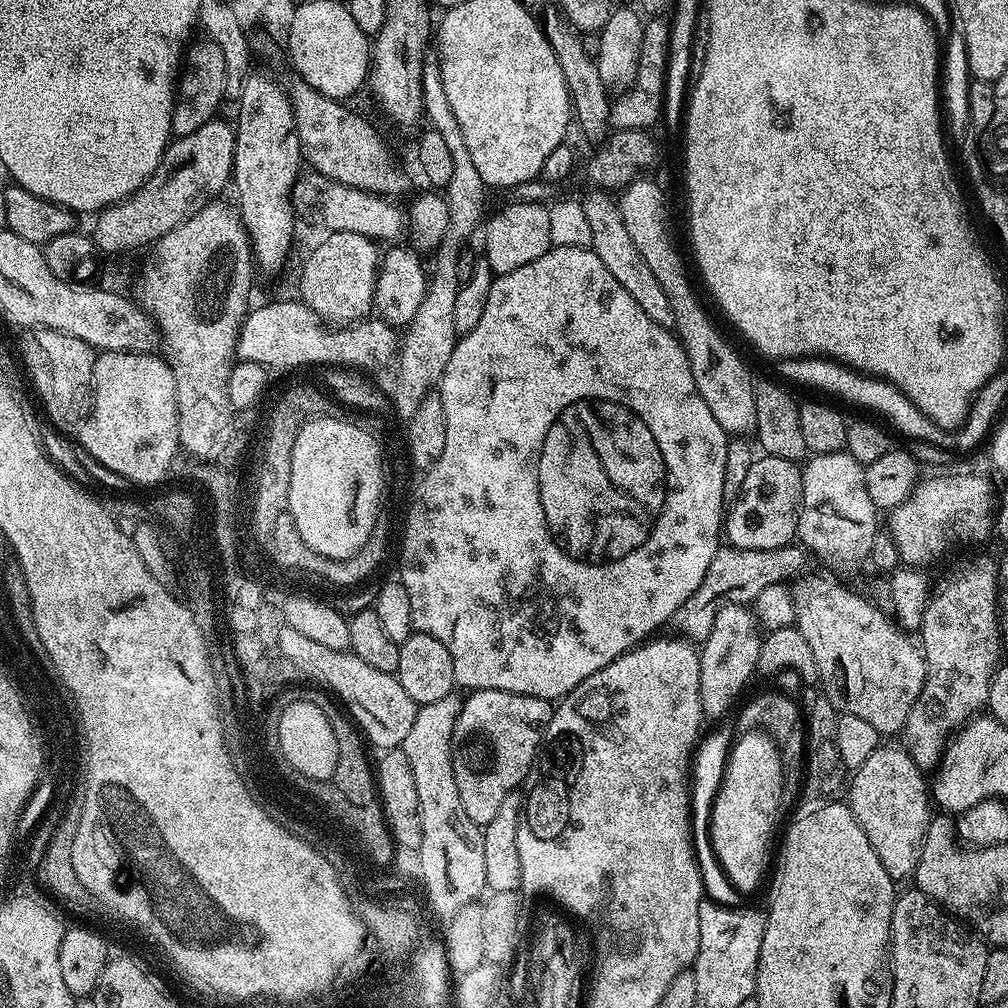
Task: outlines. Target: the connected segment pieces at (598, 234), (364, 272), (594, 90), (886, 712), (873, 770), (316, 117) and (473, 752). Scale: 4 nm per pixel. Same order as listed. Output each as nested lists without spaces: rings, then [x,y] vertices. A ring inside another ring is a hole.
[[[591,190],[582,196],[582,203],[586,210],[586,219],[590,225],[591,250],[602,258],[606,265],[606,270],[614,274],[614,278],[628,291],[630,298],[654,318],[663,328],[671,329],[674,325],[674,310],[670,310],[670,298],[666,298],[662,285],[658,283],[658,278],[654,278],[650,266],[646,266],[646,258],[638,254],[638,246],[630,238],[630,233],[626,230],[626,222],[622,222],[620,205],[615,199],[611,200],[609,193],[604,190]]]
[[[328,232],[325,237],[304,260],[299,299],[329,325],[347,326],[363,321],[374,308],[372,294],[376,289],[378,271],[377,245],[362,234]]]
[[[553,10],[542,18],[544,36],[554,50],[554,58],[558,58],[558,66],[562,66],[562,78],[566,78],[568,98],[572,101],[574,124],[580,127],[580,132],[592,143],[601,146],[608,141],[612,128],[612,100],[610,89],[602,82],[598,74],[596,58],[586,54],[582,47],[582,35],[559,11]]]
[[[801,575],[790,588],[796,615],[794,624],[799,628],[802,638],[810,642],[814,662],[818,662],[823,695],[837,712],[855,714],[858,718],[870,722],[870,726],[874,726],[874,730],[878,730],[881,737],[888,738],[895,732],[896,735],[903,733],[910,706],[914,706],[928,673],[928,667],[924,665],[924,653],[918,647],[917,641],[901,628],[889,613],[888,617],[882,609],[875,608],[866,597],[851,592],[834,577],[808,575]]]
[[[881,746],[862,762],[862,766],[851,773],[850,783],[847,787],[846,803],[848,809],[854,814],[858,826],[870,838],[870,846],[874,846],[874,854],[878,854],[878,862],[886,866],[886,874],[893,878],[900,876],[911,877],[916,871],[916,864],[922,854],[924,839],[930,835],[928,828],[928,804],[930,808],[930,788],[924,784],[925,773],[913,762],[910,754],[903,747],[887,748]]]
[[[289,76],[286,91],[300,139],[300,155],[307,167],[347,188],[373,192],[375,196],[385,198],[402,195],[408,188],[408,176],[402,169],[396,168],[392,152],[387,142],[380,137],[379,130],[358,113],[351,112],[347,103],[326,98],[311,88],[301,76]]]
[[[478,688],[463,697],[452,735],[452,761],[454,778],[458,782],[458,798],[462,798],[462,806],[466,809],[470,822],[481,826],[488,824],[490,818],[498,814],[506,794],[517,791],[527,781],[528,773],[532,771],[544,743],[544,731],[552,721],[553,711],[553,705],[549,701],[506,690]]]

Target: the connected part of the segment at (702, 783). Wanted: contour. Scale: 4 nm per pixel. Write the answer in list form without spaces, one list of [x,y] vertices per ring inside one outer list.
[[[723,724],[717,725],[718,728],[709,735],[707,733],[695,749],[690,770],[690,823],[693,848],[696,852],[696,861],[699,862],[700,877],[703,880],[704,893],[707,899],[715,901],[716,904],[739,907],[742,902],[742,894],[730,883],[728,876],[721,867],[720,860],[712,848],[710,835],[712,804],[720,790],[725,766],[728,764],[728,755],[736,736],[730,725]]]

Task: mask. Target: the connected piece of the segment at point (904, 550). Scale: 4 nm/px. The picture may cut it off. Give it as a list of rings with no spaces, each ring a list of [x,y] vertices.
[[[968,472],[965,476],[932,476],[929,480],[921,479],[916,489],[897,508],[891,509],[889,516],[892,517],[886,528],[901,561],[905,565],[924,570],[931,560],[940,560],[959,548],[972,548],[975,544],[984,544],[988,539],[993,539],[997,509],[997,497],[992,497],[992,484],[986,477],[976,472]]]

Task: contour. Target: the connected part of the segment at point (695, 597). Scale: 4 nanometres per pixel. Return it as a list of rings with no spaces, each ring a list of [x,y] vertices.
[[[721,546],[710,562],[710,570],[706,570],[706,578],[702,578],[702,586],[698,586],[698,590],[694,590],[694,594],[690,594],[690,598],[686,598],[682,606],[678,606],[670,621],[671,627],[676,627],[680,631],[677,633],[689,642],[703,642],[710,630],[714,630],[714,618],[718,618],[726,605],[751,605],[758,594],[766,590],[766,586],[791,581],[805,571],[804,556],[806,557],[805,549],[800,546],[775,548],[772,552]]]

